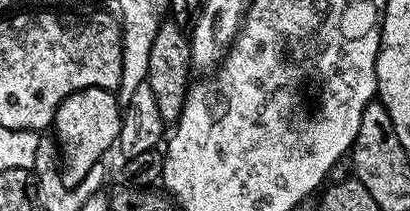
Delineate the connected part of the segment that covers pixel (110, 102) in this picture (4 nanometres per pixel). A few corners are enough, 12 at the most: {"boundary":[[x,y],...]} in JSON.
{"boundary":[[101,88],[58,106],[53,136],[65,188],[118,143],[122,105]]}

